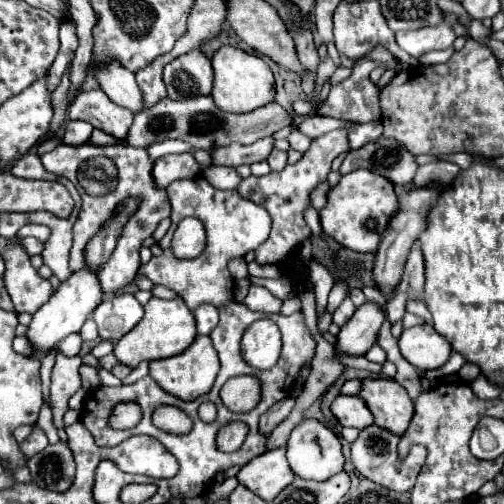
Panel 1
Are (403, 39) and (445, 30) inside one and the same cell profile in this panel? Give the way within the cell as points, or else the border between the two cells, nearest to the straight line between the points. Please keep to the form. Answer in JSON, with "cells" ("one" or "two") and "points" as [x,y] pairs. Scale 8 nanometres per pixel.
{"cells":"one","points":[[424,42]]}

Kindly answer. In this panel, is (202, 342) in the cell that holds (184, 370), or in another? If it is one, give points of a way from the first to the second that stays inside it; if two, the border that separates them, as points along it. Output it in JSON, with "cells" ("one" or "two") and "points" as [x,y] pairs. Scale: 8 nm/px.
{"cells":"one","points":[[188,357]]}

